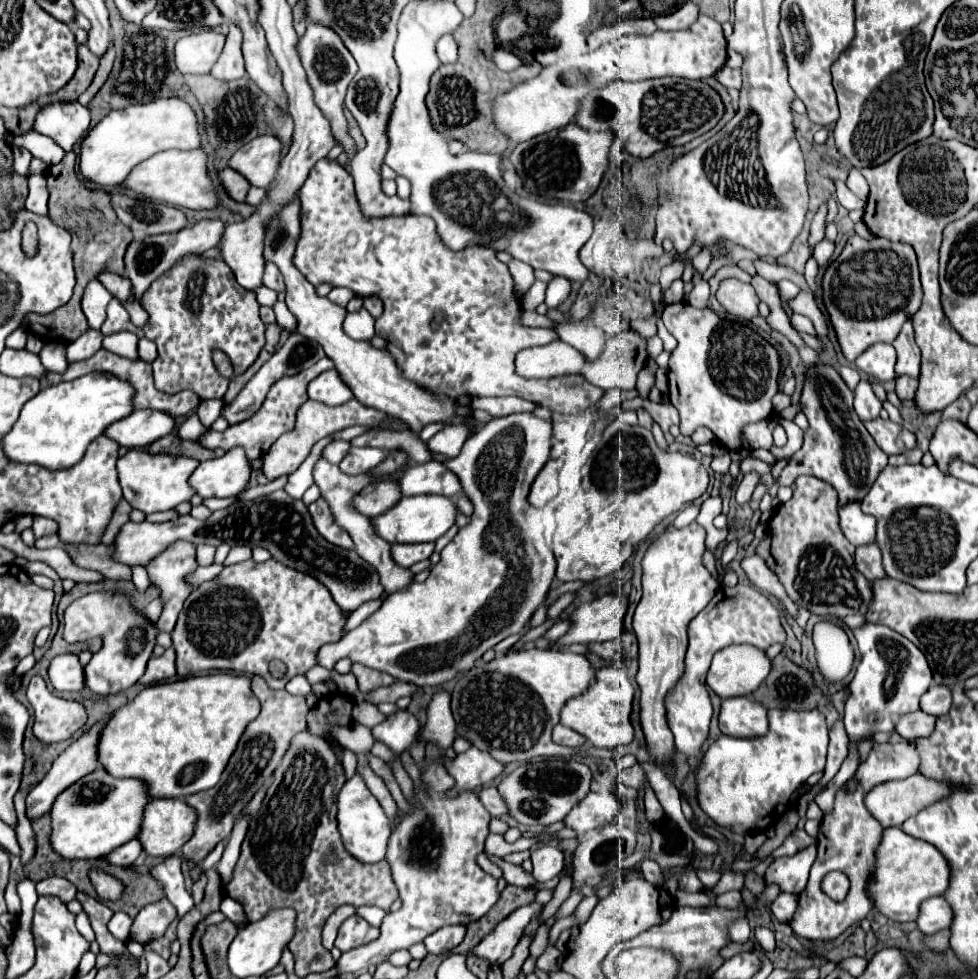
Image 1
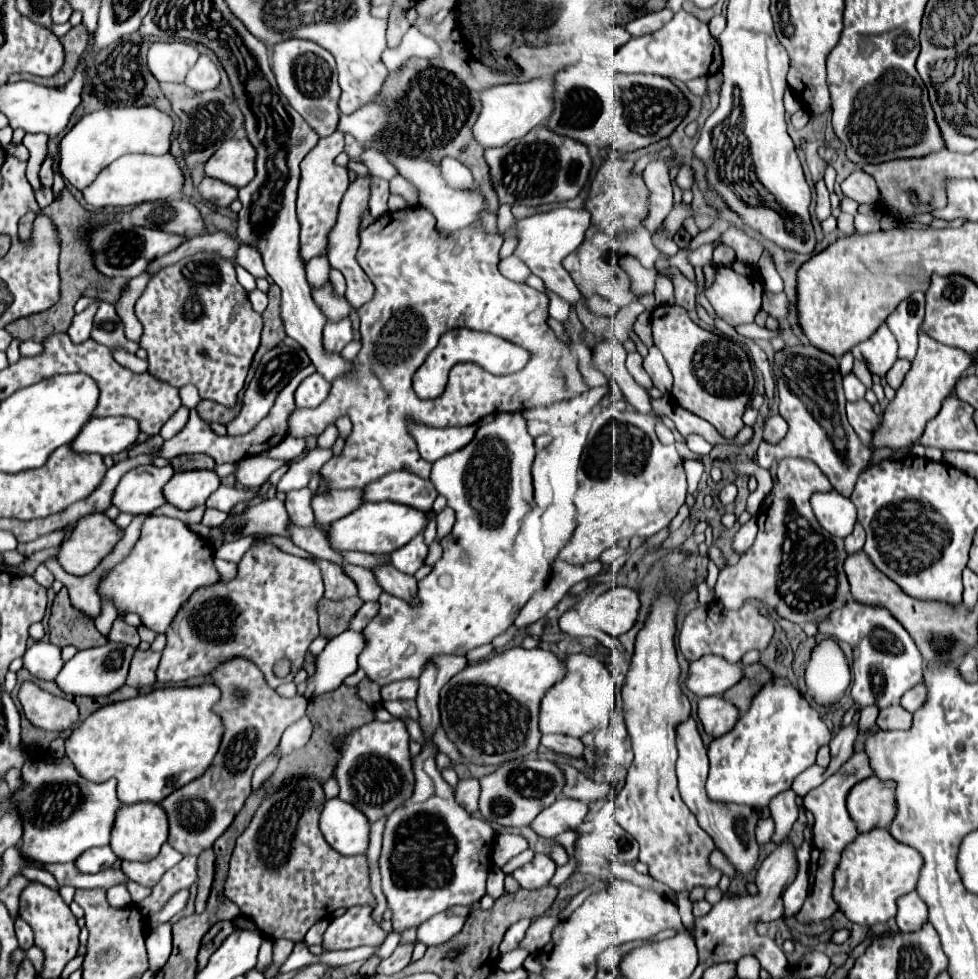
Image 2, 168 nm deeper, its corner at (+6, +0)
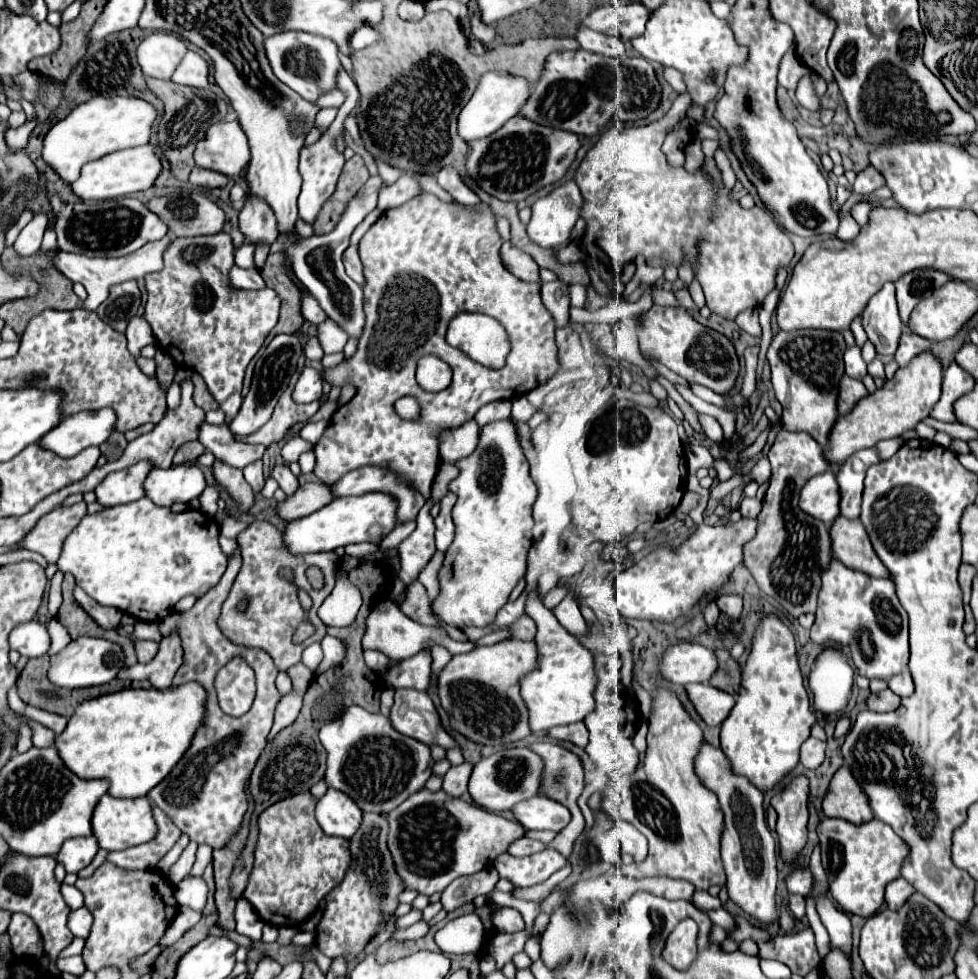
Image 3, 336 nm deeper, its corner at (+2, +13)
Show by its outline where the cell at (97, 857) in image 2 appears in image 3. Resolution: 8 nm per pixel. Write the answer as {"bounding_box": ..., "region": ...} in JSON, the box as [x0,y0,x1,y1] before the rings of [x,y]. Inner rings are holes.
{"bounding_box":[55,837,99,873],"region":[[[91,837],[67,839],[55,859],[57,859],[57,863],[61,863],[65,867],[67,873],[77,873],[91,863],[97,849],[99,847]]]}

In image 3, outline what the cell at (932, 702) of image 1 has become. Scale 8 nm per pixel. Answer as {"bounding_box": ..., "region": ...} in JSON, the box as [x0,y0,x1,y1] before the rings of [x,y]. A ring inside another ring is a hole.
{"bounding_box":[889,671,913,697],"region":[[[903,671],[899,675],[893,675],[889,679],[889,689],[893,693],[897,693],[899,697],[905,697],[905,695],[911,695],[913,693],[913,679],[909,675],[909,671]]]}

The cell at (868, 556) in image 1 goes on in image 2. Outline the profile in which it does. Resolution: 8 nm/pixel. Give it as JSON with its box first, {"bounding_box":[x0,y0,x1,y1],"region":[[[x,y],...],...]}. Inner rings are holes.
{"bounding_box":[845,524,865,554],"region":[[[857,524],[853,534],[845,538],[845,550],[847,554],[857,554],[863,550],[863,544],[865,544],[865,530],[861,524]]]}

